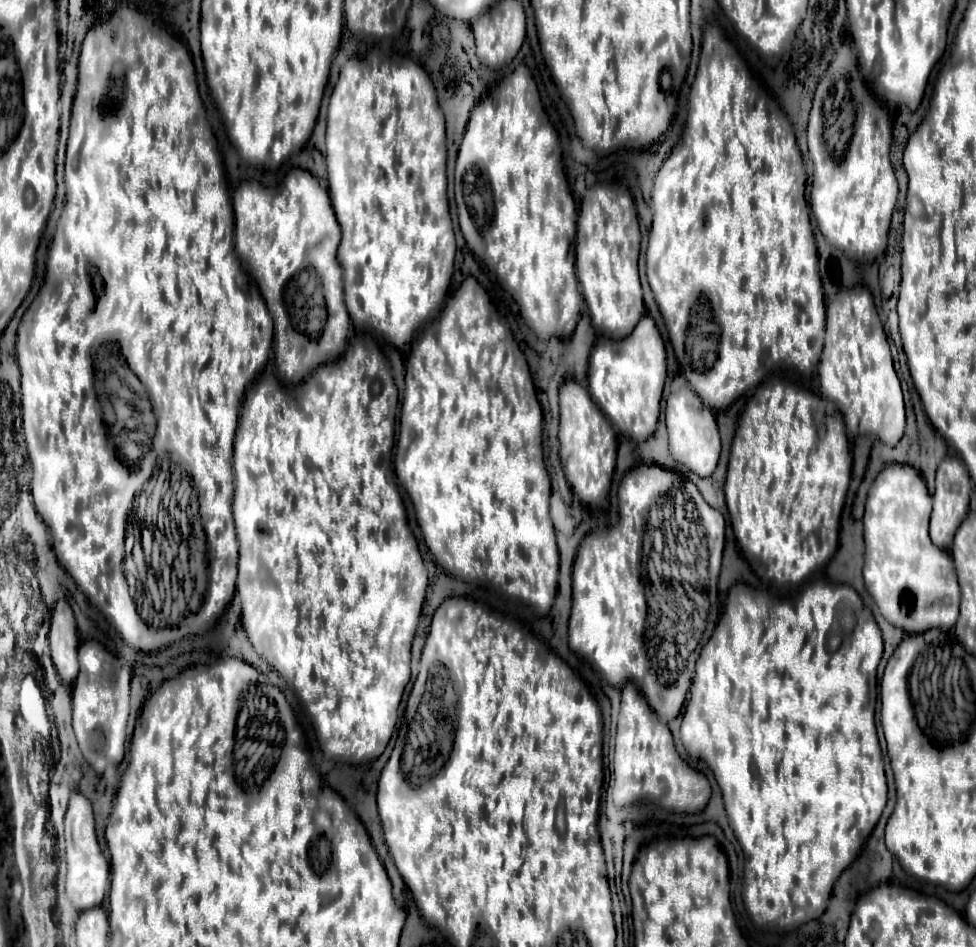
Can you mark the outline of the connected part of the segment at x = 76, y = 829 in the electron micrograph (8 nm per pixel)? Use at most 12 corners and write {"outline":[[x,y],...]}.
{"outline":[[71,794],[67,896],[99,906],[111,884],[95,836],[91,802]]}

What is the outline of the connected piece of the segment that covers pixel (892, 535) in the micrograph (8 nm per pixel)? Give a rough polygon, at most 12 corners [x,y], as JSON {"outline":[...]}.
{"outline":[[887,464],[865,502],[863,580],[885,620],[949,630],[959,584],[931,494]]}

